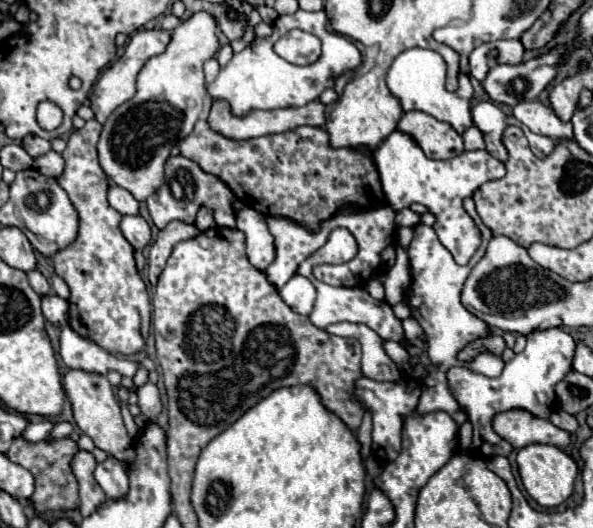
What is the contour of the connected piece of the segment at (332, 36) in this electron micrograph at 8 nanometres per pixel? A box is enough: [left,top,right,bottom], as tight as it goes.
[208,10,361,116]

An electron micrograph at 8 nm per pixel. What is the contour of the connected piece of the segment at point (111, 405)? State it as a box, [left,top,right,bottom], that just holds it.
[62,370,134,468]

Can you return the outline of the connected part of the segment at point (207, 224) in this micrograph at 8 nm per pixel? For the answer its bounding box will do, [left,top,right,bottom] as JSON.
[196,206,216,230]

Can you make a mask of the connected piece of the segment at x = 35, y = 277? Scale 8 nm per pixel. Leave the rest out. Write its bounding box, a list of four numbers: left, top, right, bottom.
[26,270,50,296]

